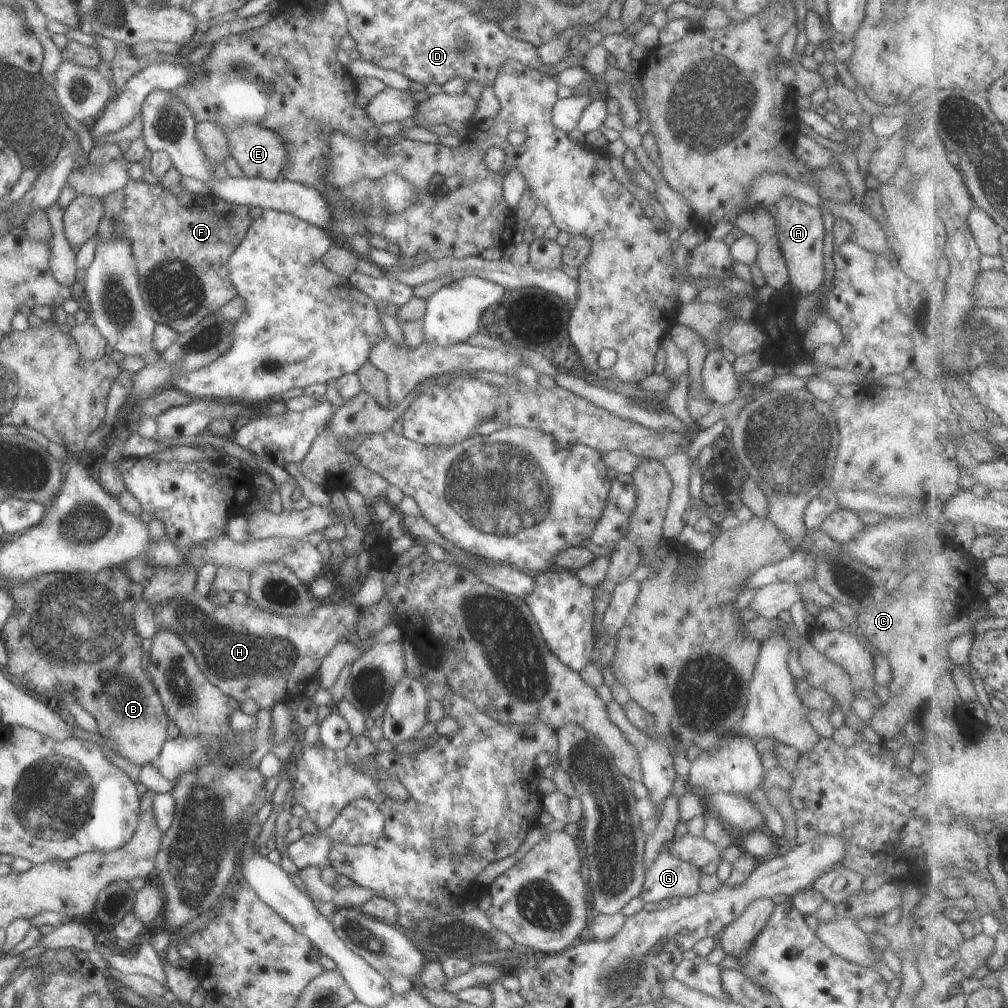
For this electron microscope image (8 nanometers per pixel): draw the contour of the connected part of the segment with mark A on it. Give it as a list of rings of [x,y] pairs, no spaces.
[[[784,197],[776,204],[767,208],[776,221],[776,236],[779,249],[783,256],[788,282],[800,290],[800,297],[805,293],[816,293],[818,285],[822,281],[822,248],[823,248],[823,227],[821,214],[818,208],[801,203],[792,197]]]

